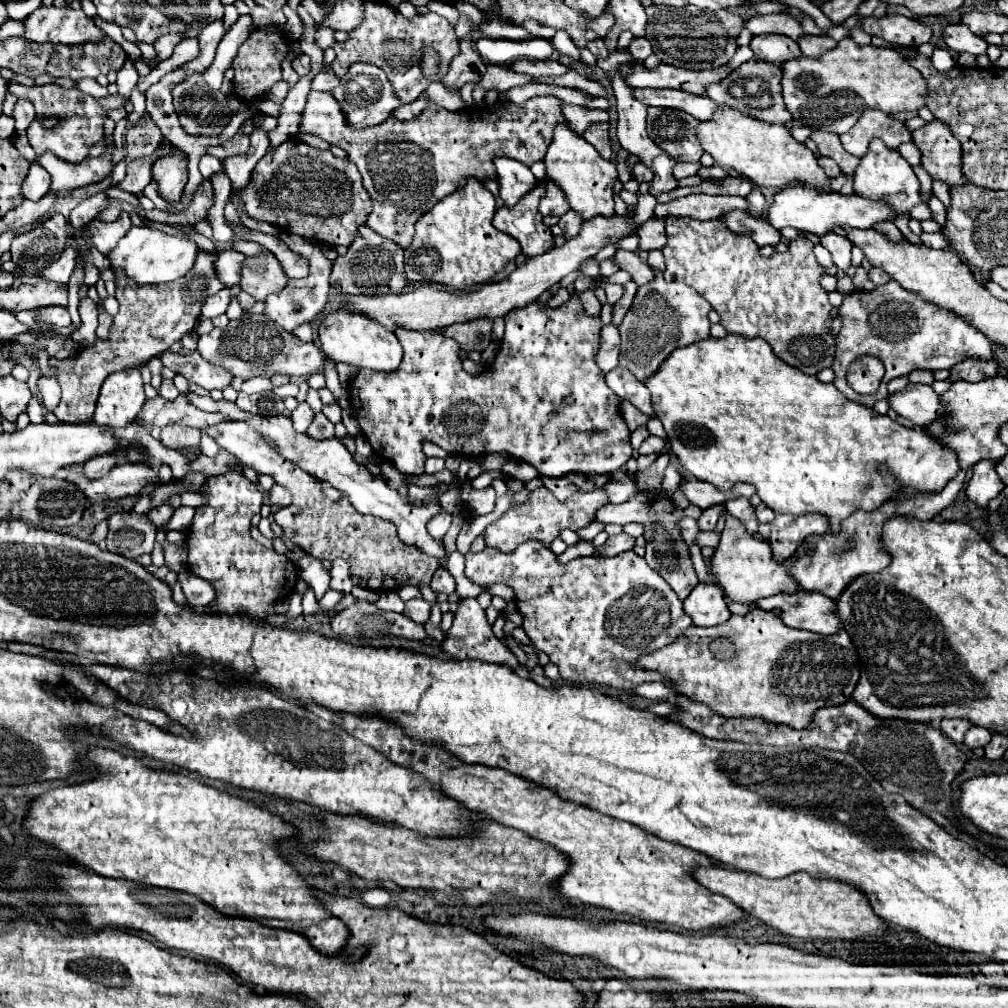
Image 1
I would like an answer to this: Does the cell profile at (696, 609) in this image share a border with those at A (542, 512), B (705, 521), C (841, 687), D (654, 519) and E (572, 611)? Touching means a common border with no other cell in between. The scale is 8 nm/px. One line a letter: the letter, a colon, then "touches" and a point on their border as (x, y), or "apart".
A: apart
B: apart
C: touches (714, 625)
D: touches (690, 591)
E: touches (686, 613)

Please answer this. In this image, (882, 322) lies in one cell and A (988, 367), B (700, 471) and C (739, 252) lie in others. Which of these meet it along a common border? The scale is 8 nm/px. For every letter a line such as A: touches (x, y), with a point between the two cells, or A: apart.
A: touches (971, 358)
B: touches (849, 398)
C: touches (835, 351)

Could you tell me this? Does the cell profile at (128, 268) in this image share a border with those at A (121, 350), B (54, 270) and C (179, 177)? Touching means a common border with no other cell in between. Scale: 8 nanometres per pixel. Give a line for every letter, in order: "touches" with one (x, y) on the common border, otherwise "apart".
A: touches (161, 282)
B: apart
C: apart

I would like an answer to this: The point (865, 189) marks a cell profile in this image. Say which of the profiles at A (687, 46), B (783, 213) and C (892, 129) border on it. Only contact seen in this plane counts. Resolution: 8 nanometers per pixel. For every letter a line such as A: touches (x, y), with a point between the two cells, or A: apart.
A: apart
B: touches (877, 201)
C: touches (882, 142)

